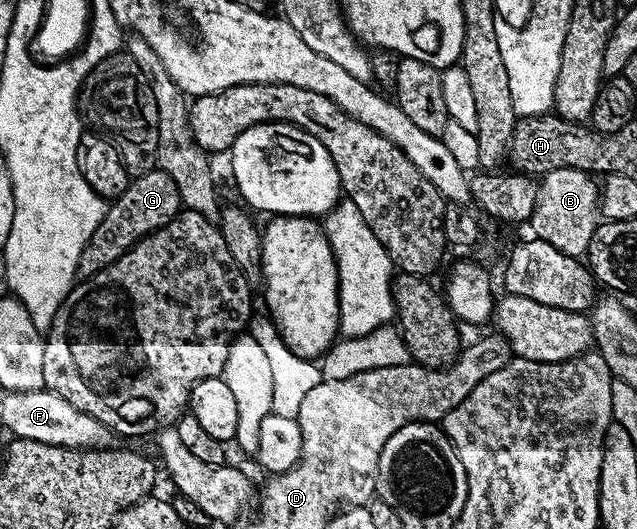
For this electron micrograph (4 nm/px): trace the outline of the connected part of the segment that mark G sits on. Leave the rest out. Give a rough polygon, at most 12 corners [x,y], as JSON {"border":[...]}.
{"border":[[168,173],[133,178],[80,253],[89,277],[183,207]]}

